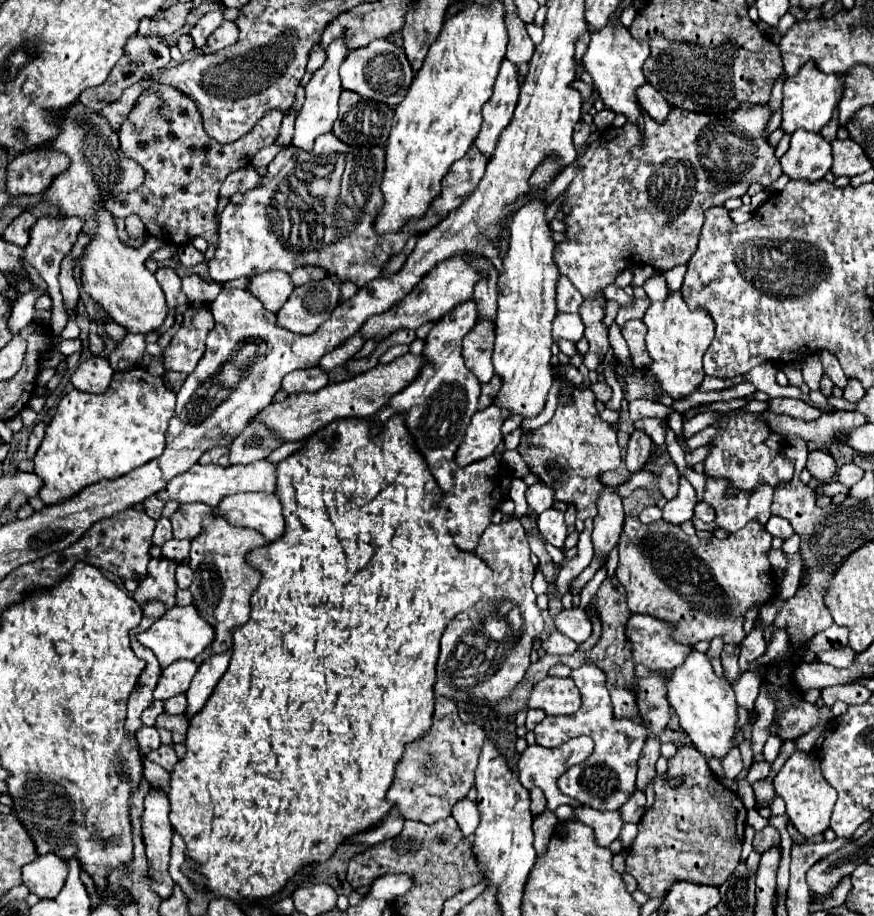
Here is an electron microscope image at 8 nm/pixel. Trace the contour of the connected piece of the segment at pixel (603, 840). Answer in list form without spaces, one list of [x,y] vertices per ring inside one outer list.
[[[588,806],[584,808],[576,808],[576,818],[588,826],[594,828],[596,834],[596,842],[600,846],[610,846],[610,842],[614,842],[620,834],[620,828],[624,824],[622,816],[618,812],[596,812]]]

